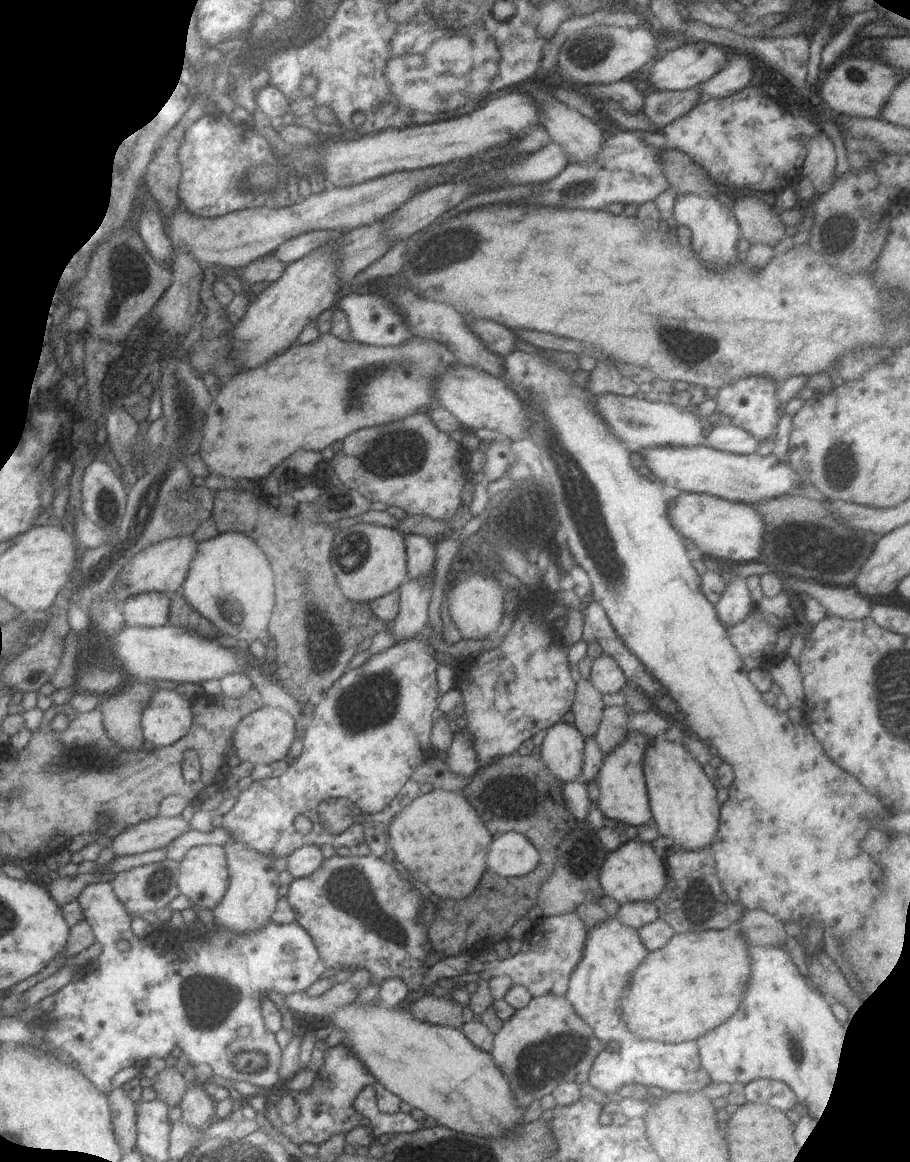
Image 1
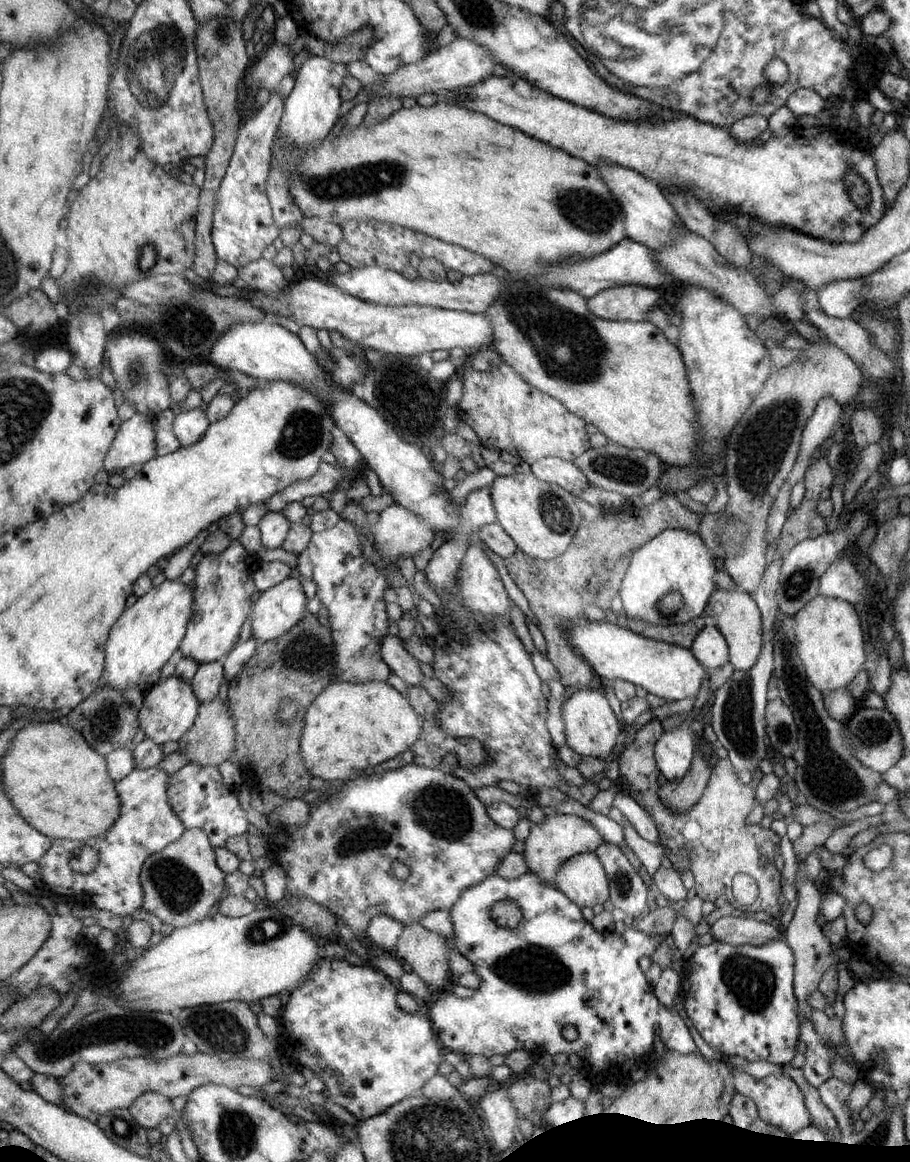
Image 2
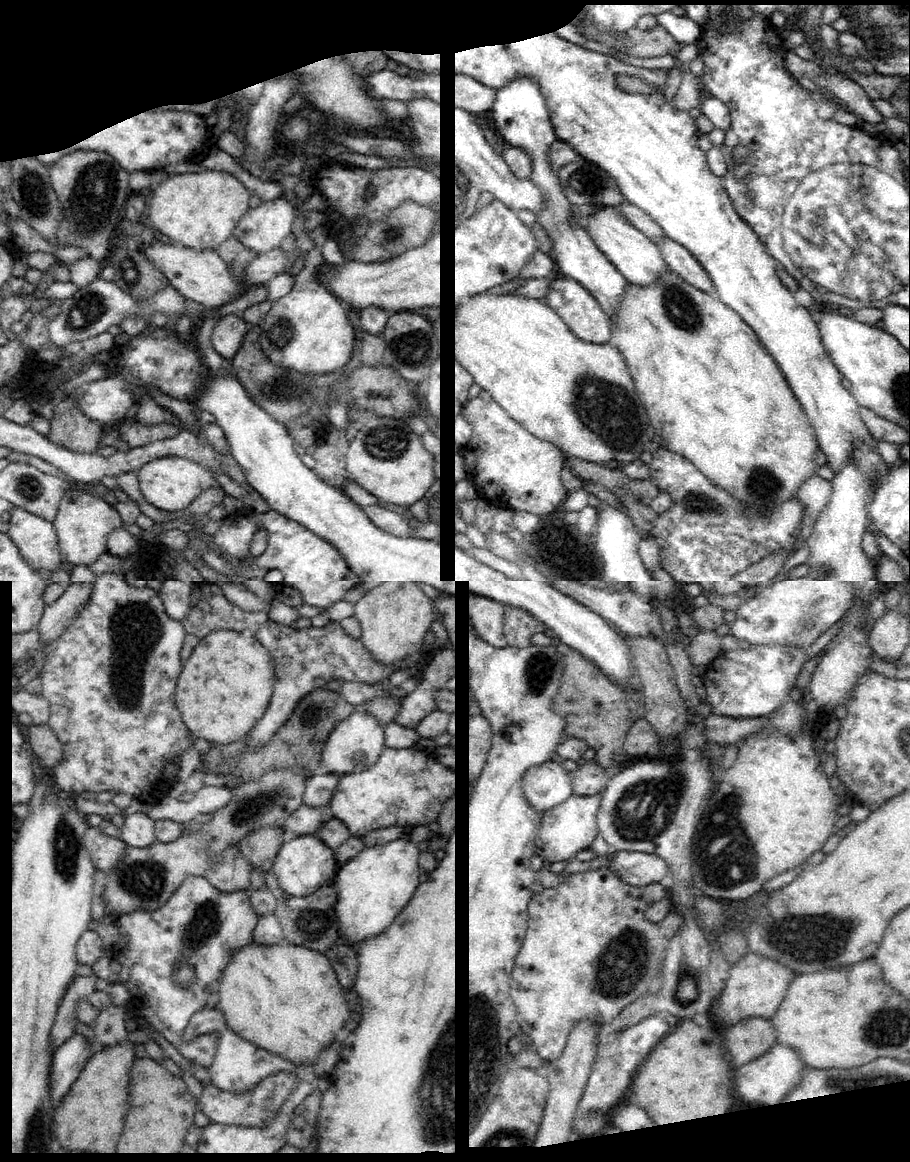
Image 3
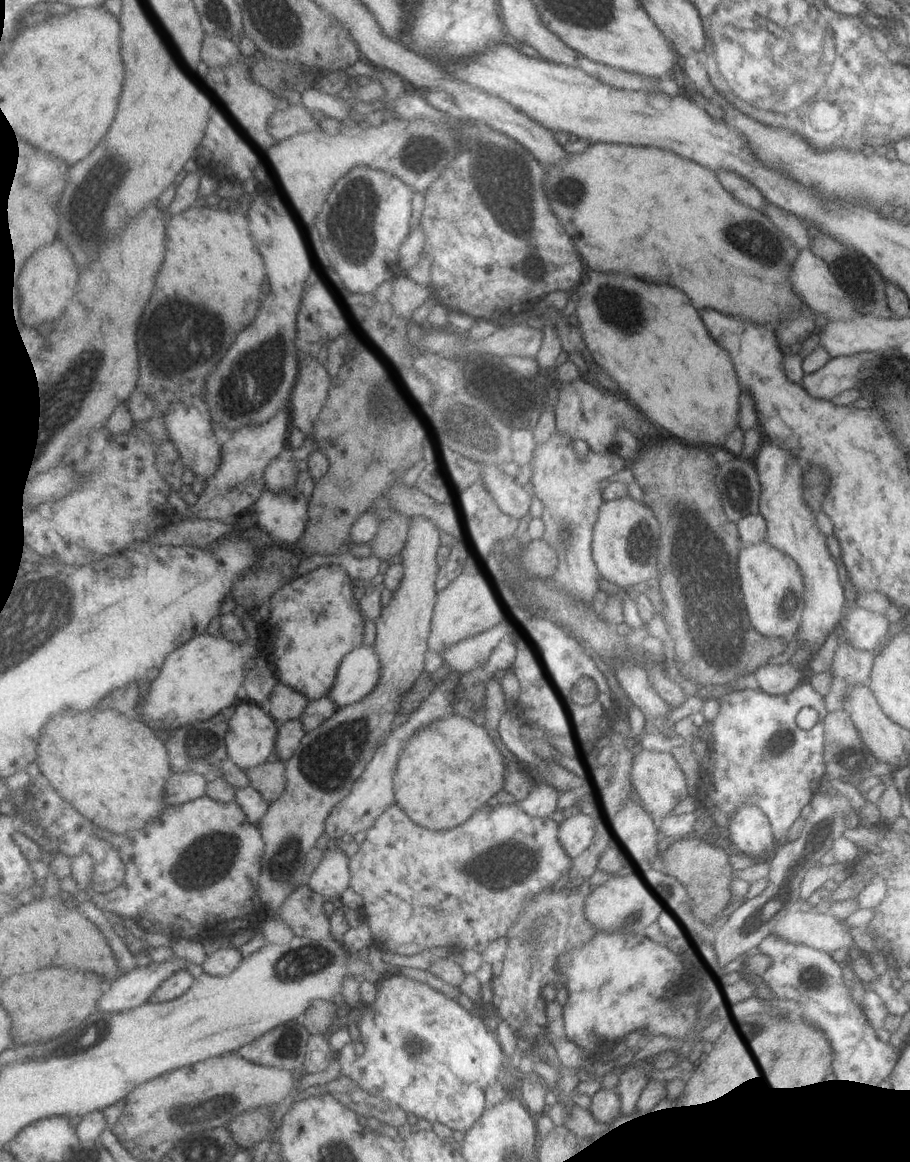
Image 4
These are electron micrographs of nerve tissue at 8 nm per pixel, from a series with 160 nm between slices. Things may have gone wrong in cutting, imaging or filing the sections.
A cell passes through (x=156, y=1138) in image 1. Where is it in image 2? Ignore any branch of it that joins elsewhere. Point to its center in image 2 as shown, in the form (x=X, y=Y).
(x=564, y=1116)

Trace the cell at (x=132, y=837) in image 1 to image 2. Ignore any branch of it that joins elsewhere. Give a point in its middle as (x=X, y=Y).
(x=669, y=882)

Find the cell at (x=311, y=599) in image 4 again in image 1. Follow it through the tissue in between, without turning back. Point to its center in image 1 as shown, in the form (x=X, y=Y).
(x=623, y=797)

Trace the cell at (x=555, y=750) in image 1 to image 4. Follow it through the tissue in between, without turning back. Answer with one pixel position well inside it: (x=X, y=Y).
(x=356, y=675)

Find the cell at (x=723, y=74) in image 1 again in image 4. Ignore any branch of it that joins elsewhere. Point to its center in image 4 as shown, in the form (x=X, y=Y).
(x=518, y=16)

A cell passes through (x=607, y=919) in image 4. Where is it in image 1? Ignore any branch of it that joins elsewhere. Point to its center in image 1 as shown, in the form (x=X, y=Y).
(x=204, y=879)

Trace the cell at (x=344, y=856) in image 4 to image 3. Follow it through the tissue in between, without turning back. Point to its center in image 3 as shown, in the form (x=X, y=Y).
(x=138, y=832)

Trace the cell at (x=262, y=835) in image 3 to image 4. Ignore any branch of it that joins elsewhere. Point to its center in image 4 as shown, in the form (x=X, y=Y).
(x=267, y=779)

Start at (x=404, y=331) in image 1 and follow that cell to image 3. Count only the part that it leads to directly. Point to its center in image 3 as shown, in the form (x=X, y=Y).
(x=581, y=312)

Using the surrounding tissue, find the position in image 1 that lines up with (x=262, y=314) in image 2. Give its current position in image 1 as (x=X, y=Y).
(x=700, y=486)

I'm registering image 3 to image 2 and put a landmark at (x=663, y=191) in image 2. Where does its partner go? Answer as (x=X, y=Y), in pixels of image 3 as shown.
(x=683, y=263)

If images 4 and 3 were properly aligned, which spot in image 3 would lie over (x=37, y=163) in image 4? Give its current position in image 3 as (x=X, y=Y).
(x=892, y=974)

